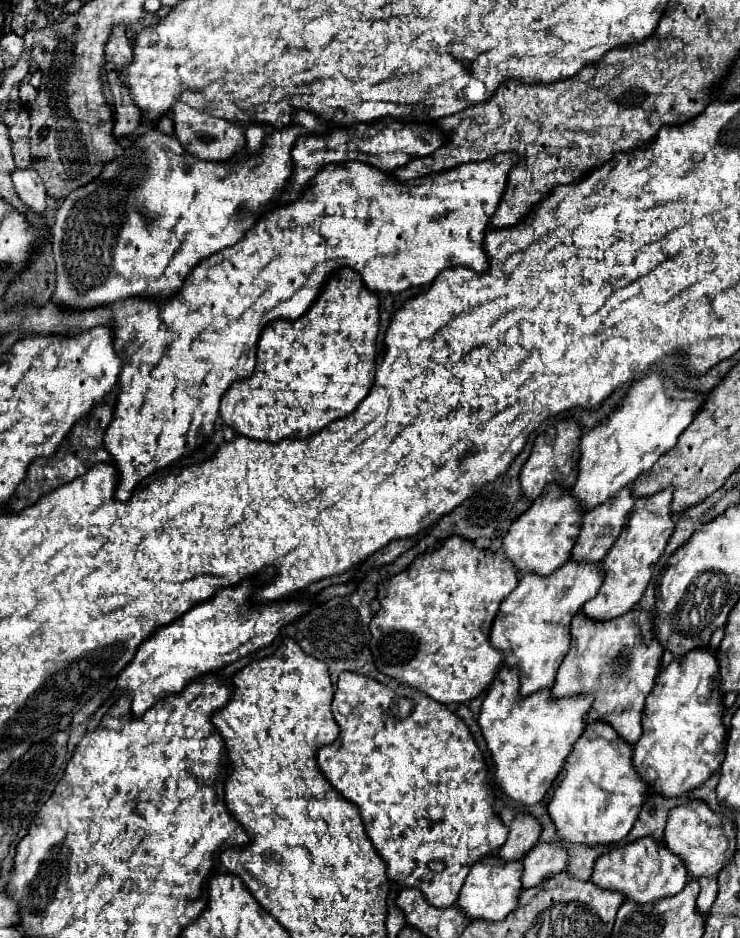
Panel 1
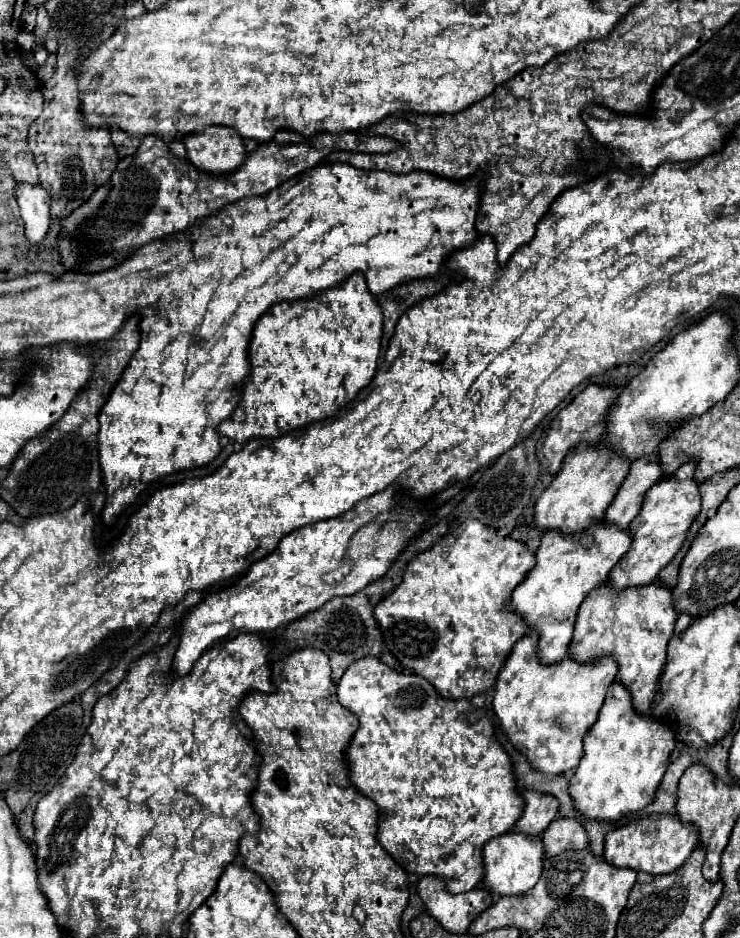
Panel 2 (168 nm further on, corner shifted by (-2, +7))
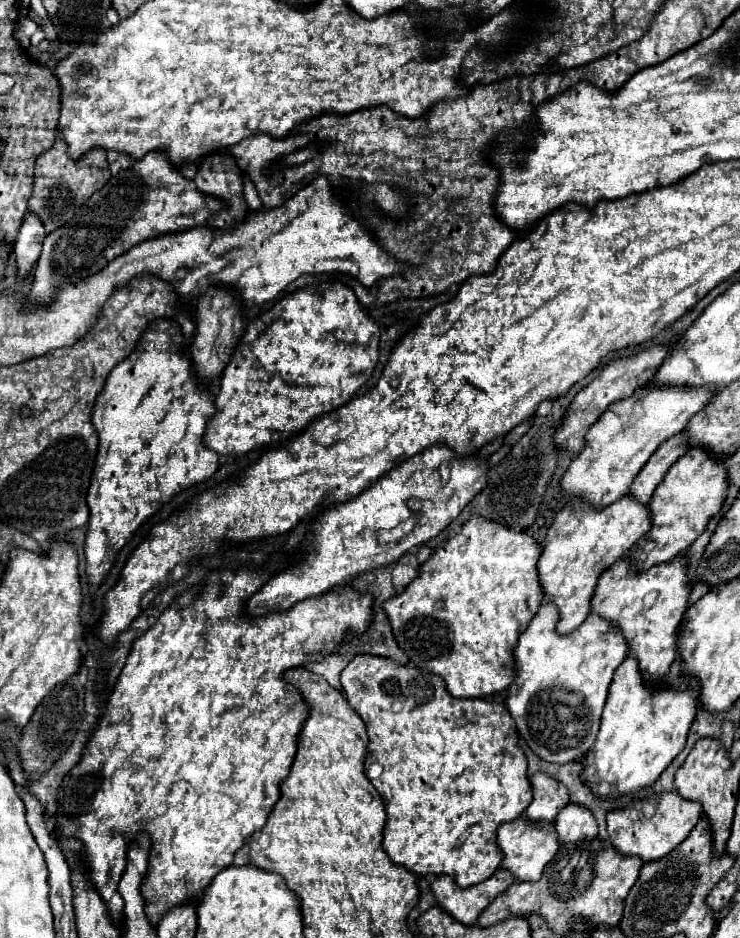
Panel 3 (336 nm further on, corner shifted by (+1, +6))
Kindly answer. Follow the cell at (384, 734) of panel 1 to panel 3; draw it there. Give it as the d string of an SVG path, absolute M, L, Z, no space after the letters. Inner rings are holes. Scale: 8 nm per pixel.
M360 654L356 656L344 670L340 676L342 682L342 692L348 700L348 704L360 714L360 718L366 724L366 732L368 732L368 762L378 762L384 772L378 780L372 780L374 788L382 794L384 806L386 806L386 826L384 826L384 852L390 856L390 860L394 864L404 866L406 870L426 876L426 874L448 874L454 878L454 882L460 888L468 888L472 884L480 884L486 878L490 878L498 866L500 866L500 850L496 846L496 830L502 822L512 822L518 816L524 814L524 810L528 808L530 800L532 800L532 788L530 788L530 780L526 774L526 756L518 746L518 732L516 726L512 722L512 716L508 714L504 704L494 704L494 702L486 702L480 698L454 698L444 690L444 682L442 678L438 678L436 674L428 672L428 670L420 670L420 668L406 668L390 658L380 658L380 656L372 656L372 654Z

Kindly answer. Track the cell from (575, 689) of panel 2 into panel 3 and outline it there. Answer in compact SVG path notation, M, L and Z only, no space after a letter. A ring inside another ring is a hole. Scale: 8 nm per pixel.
M544 602L536 612L536 616L532 618L532 622L528 624L526 632L520 634L518 646L514 648L514 660L516 660L514 682L508 686L506 708L516 722L520 736L526 740L526 744L532 748L534 754L538 754L546 762L568 764L568 762L582 762L586 752L592 748L594 738L598 734L602 708L608 696L608 686L612 682L616 668L624 662L628 646L620 630L596 614L590 614L580 624L580 628L576 628L566 636L554 632L556 622L558 622L556 606Z

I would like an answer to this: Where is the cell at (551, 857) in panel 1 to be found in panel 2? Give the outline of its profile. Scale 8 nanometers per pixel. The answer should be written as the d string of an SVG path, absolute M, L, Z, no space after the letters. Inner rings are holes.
M559 817L545 829L543 843L545 843L545 857L553 857L555 853L561 853L567 849L587 847L589 835L579 821Z

